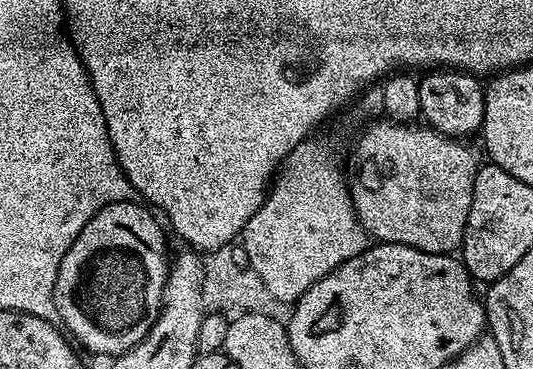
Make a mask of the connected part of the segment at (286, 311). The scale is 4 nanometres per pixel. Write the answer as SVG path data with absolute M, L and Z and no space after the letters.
M233 242L220 249L209 251L203 261L205 268L202 299L207 311L219 313L228 317L238 317L246 314L269 316L277 323L286 325L291 322L293 305L278 300L270 293L258 274L252 270L247 260L246 252L241 243Z

